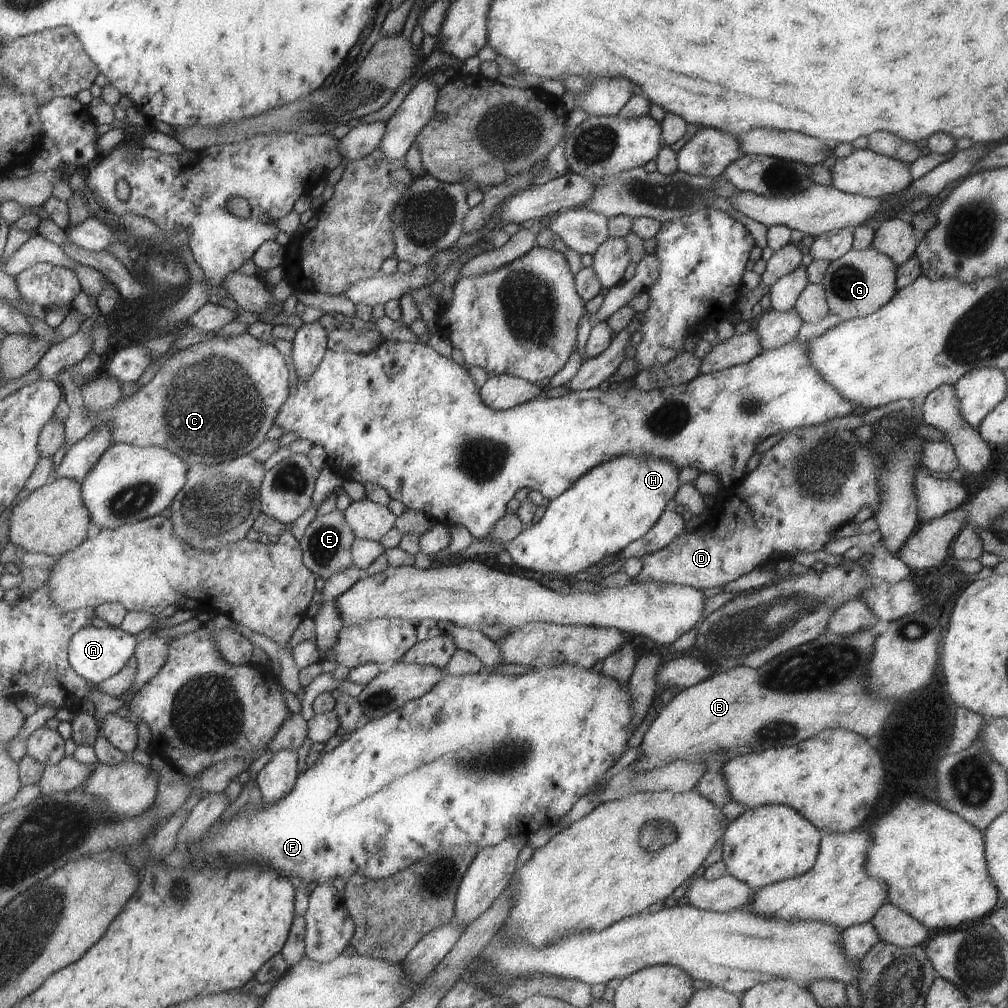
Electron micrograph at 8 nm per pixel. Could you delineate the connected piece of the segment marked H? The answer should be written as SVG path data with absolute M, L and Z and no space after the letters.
M623 455L614 459L609 459L607 462L594 466L590 471L587 471L583 476L580 476L565 492L559 494L554 499L551 499L546 507L546 510L539 519L533 525L525 527L513 540L506 542L506 550L509 552L511 559L511 566L514 566L517 571L525 574L531 574L531 572L541 572L541 574L552 574L553 576L574 576L580 570L585 570L591 564L597 564L601 562L607 555L615 555L619 550L625 548L627 544L641 538L644 532L647 532L653 523L659 518L659 515L664 511L665 503L674 498L675 491L679 484L677 484L677 474L679 469L672 464L665 462L664 460L657 460L646 456L632 457L629 455Z

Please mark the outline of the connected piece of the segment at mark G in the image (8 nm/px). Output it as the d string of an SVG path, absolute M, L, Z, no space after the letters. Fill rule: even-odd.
M872 246L865 250L855 251L849 249L842 257L831 261L824 272L822 285L824 295L828 306L828 312L838 316L841 321L864 317L881 308L897 291L895 286L896 266L880 252L877 252Z

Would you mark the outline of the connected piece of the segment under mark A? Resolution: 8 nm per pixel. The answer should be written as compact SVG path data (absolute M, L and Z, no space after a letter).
M93 625L83 627L70 640L68 658L74 671L81 678L93 683L101 682L117 674L120 668L134 653L135 641L132 635L123 632L118 626L113 628L96 628Z

